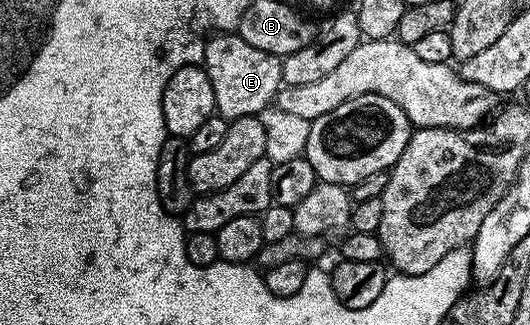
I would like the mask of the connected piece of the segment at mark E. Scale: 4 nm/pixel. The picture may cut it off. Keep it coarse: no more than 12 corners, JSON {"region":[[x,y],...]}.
{"region":[[220,31],[202,67],[216,113],[263,114],[284,76],[281,58]]}

